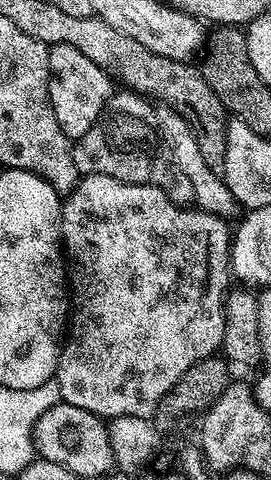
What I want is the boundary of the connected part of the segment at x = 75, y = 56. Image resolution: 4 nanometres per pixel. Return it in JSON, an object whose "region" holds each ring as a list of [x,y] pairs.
{"region":[[[57,45],[48,50],[49,77],[47,78],[47,96],[53,109],[53,117],[57,117],[57,125],[61,125],[61,133],[69,140],[85,137],[89,129],[101,117],[105,105],[111,100],[113,94],[113,80],[85,53],[73,49],[73,45]]]}

